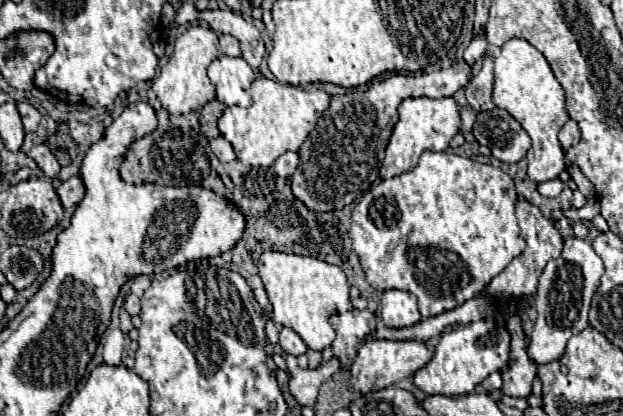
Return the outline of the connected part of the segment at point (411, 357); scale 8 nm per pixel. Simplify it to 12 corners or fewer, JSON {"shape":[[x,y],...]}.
{"shape":[[367,340],[351,366],[361,394],[413,376],[423,340]]}

